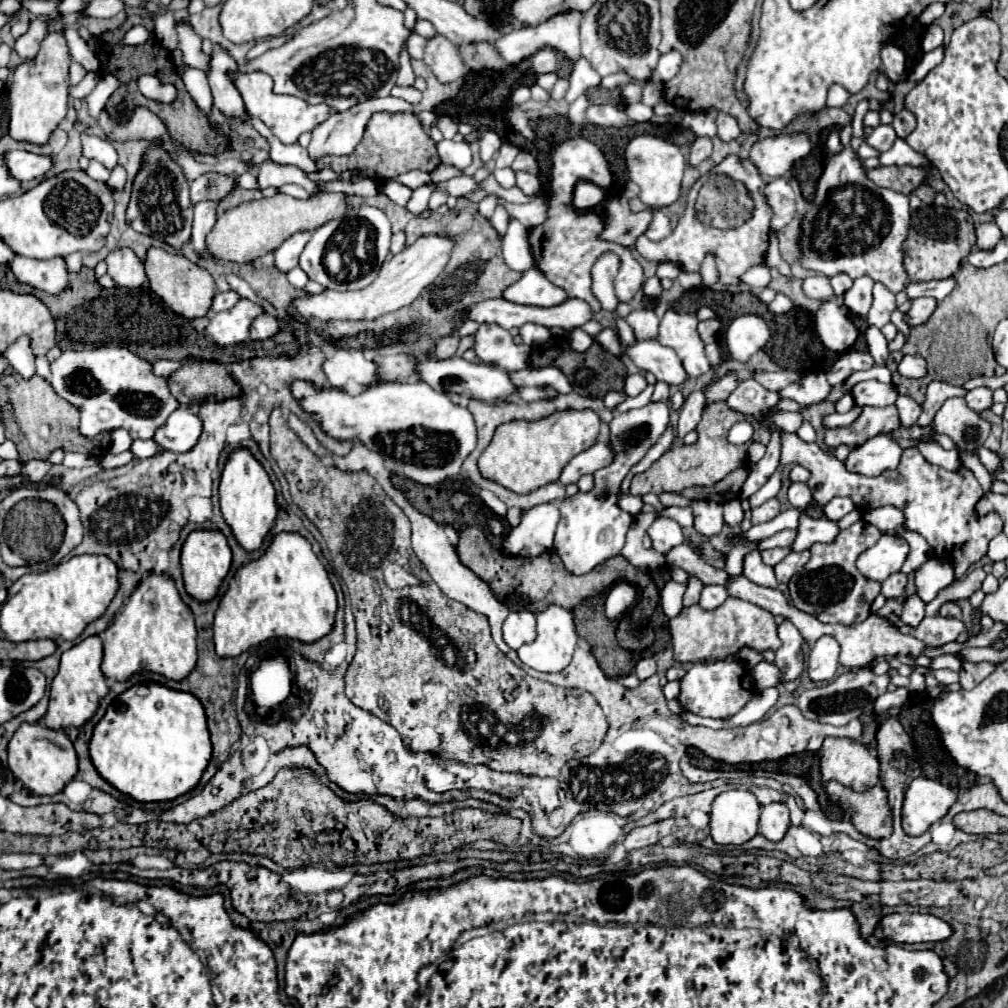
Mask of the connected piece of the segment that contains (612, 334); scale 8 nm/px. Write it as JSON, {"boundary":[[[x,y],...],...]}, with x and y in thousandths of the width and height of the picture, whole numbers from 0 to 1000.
{"boundary":[[[598,325],[594,331],[588,333],[592,341],[596,341],[600,347],[604,347],[606,351],[610,353],[616,353],[616,339],[614,339],[614,333],[610,327],[606,325]]]}

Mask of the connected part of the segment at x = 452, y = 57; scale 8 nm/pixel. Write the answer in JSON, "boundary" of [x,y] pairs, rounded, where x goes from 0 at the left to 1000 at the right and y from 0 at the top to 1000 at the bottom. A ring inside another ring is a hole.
{"boundary":[[[432,34],[424,40],[420,60],[438,81],[449,81],[463,71],[451,44],[438,34]]]}

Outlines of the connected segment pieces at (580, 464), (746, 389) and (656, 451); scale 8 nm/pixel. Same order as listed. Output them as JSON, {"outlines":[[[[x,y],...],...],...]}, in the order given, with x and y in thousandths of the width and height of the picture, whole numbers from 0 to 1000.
{"outlines":[[[[600,438],[588,440],[584,446],[572,450],[557,468],[555,480],[570,480],[578,470],[588,470],[594,464],[600,464],[606,458],[606,444]]],[[[747,375],[737,377],[733,381],[733,385],[721,395],[721,401],[725,405],[729,405],[731,409],[747,411],[751,415],[757,415],[757,407],[769,403],[771,399],[773,399],[773,391],[771,389],[763,389],[761,385],[757,385]]],[[[666,423],[662,425],[662,429],[654,435],[654,438],[642,448],[642,452],[634,458],[634,460],[630,460],[630,464],[626,464],[626,468],[622,470],[622,474],[618,476],[618,480],[616,480],[616,486],[618,486],[618,490],[624,490],[624,480],[626,480],[626,476],[628,476],[628,472],[630,470],[634,470],[634,468],[640,468],[650,456],[654,456],[664,444],[668,442],[668,429],[666,429]]]]}

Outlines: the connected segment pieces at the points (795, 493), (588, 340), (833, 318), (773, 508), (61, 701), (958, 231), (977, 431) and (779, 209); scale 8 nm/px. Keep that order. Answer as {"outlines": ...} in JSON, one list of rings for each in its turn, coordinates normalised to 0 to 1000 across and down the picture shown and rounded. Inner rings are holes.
{"outlines":[[[[787,478],[787,480],[783,482],[783,498],[785,498],[787,504],[799,506],[805,496],[807,496],[807,494],[805,494],[805,486],[803,486],[801,480],[797,480],[797,478]]],[[[570,325],[566,331],[564,331],[564,339],[566,343],[572,347],[572,349],[580,349],[586,345],[588,341],[588,335],[584,331],[580,331],[576,325]]],[[[824,298],[814,300],[813,308],[807,312],[809,327],[814,339],[826,349],[840,349],[850,337],[850,325],[840,315],[840,308]]],[[[765,494],[765,496],[761,496],[759,500],[755,500],[753,504],[747,504],[747,514],[745,514],[745,518],[747,518],[747,520],[761,518],[761,516],[769,514],[773,508],[775,508],[775,506],[773,506],[771,494]]],[[[98,631],[84,633],[76,641],[63,647],[59,667],[49,685],[49,702],[43,712],[43,718],[47,722],[51,724],[66,724],[70,720],[78,722],[94,710],[100,694],[106,690],[108,685],[104,671],[100,667],[100,653],[102,653],[102,641]]],[[[916,202],[914,206],[904,210],[904,228],[896,242],[896,262],[904,280],[922,280],[922,278],[938,278],[943,276],[955,256],[963,250],[967,242],[965,218],[961,210],[936,204],[934,210],[928,208],[928,202]]],[[[941,395],[928,411],[926,425],[928,429],[938,431],[947,438],[953,456],[959,460],[959,464],[965,466],[975,486],[981,488],[983,472],[973,460],[969,446],[977,440],[983,429],[983,421],[971,409],[963,407],[957,395]]],[[[769,177],[761,181],[759,187],[761,200],[767,206],[767,218],[765,218],[765,228],[775,228],[781,224],[789,212],[789,192],[785,183],[779,177]]]]}

